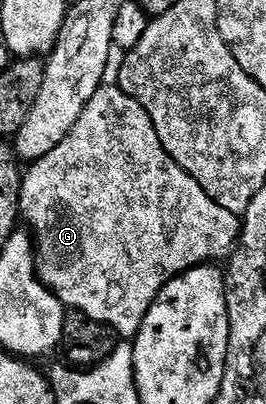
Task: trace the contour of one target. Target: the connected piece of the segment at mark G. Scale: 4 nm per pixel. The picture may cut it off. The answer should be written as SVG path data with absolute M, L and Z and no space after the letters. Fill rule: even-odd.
M118 85L100 87L98 93L94 93L94 97L90 97L86 109L82 109L82 117L78 117L78 121L74 125L74 129L70 129L66 141L62 141L62 145L58 145L58 149L50 149L50 153L46 153L46 157L35 160L29 167L32 168L29 171L27 168L20 180L20 213L23 222L28 222L26 227L34 240L35 268L38 278L45 287L56 292L65 308L81 311L82 314L94 321L102 321L107 327L112 327L121 340L135 340L150 305L154 305L160 290L175 275L182 274L189 267L199 267L209 261L227 260L240 238L241 216L230 213L230 209L222 209L222 205L218 205L218 201L211 199L202 189L202 185L198 185L198 181L194 181L194 177L190 177L190 173L186 173L186 169L182 169L175 163L170 157L170 153L166 153L162 141L158 141L158 133L146 113L146 109L142 109L140 102L127 95Z

